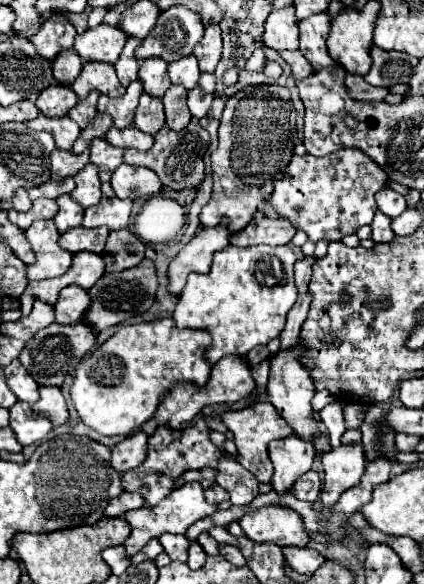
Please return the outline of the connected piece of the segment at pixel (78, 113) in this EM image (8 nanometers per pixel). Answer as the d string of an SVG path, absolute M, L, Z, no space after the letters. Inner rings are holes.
M93 92L93 94L89 94L87 98L79 100L77 106L71 108L69 118L75 120L75 122L79 124L79 128L85 128L85 126L93 120L93 116L97 114L97 98L99 98L99 96L101 96L101 94Z

